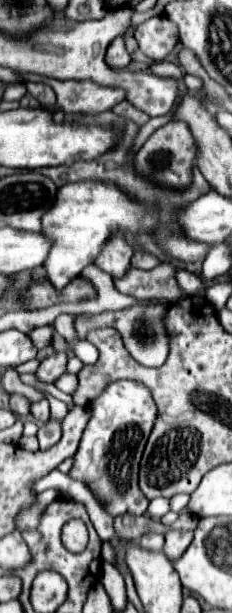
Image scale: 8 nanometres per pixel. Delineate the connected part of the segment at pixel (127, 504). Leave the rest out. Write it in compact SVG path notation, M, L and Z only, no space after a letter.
M118 380L90 402L90 420L82 434L70 476L86 482L96 498L106 502L112 516L146 514L148 500L138 490L138 466L142 450L158 416L156 404L146 386L132 380Z

